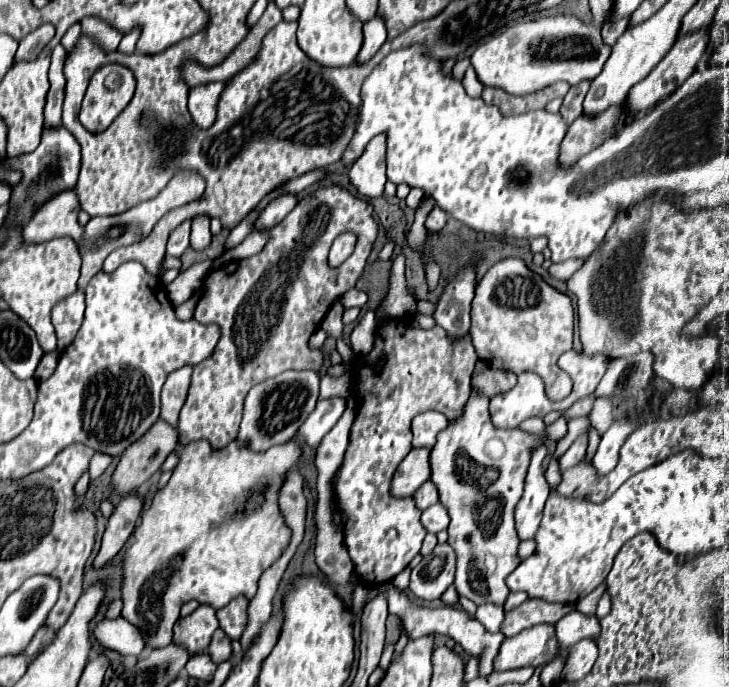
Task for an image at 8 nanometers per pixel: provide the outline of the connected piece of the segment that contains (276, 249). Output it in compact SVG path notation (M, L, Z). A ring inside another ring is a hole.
M340 185L316 189L314 195L302 197L284 221L264 229L268 243L258 255L232 261L208 273L194 319L220 325L220 341L212 355L196 365L192 375L194 379L179 414L181 444L208 439L214 449L222 449L234 441L242 419L242 401L254 385L288 369L320 369L324 353L322 349L310 349L308 337L316 331L332 301L352 289L364 273L378 233L372 211L368 201L354 197ZM346 231L358 235L356 249L342 267L330 269L330 245L334 237Z

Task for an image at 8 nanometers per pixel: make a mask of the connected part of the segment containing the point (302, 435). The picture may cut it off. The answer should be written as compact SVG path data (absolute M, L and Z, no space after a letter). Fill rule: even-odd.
M344 397L322 399L316 403L316 409L306 417L306 421L298 429L298 439L310 447L318 447L322 437L336 425L340 415L346 409Z

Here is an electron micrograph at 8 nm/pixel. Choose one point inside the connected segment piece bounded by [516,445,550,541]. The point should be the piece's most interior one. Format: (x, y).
(529, 509)

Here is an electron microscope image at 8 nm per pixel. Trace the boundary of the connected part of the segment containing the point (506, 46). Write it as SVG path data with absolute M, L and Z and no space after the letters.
M558 15L516 23L504 29L500 35L480 45L470 61L486 87L496 87L510 95L528 95L556 81L576 85L582 79L594 79L600 75L608 57L610 47L602 43L600 27L586 25L572 15Z

